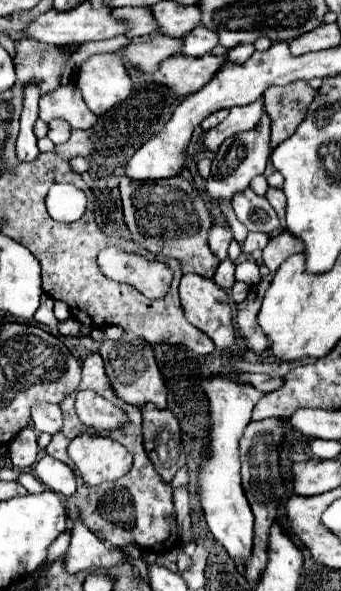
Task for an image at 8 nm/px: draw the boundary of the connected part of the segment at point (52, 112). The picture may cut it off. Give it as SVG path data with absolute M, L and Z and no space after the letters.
M60 85L54 93L42 95L38 117L46 119L46 123L52 119L64 119L74 129L90 129L100 119L86 107L80 91L74 85Z

